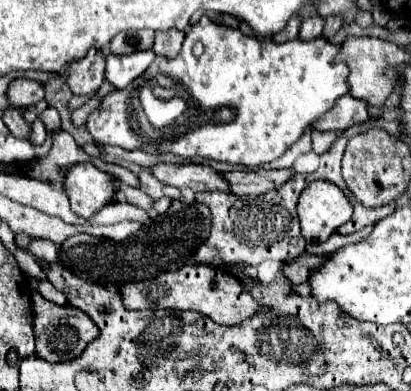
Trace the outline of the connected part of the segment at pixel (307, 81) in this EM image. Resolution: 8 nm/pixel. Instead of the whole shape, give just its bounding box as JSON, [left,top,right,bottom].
[86,16,350,168]

